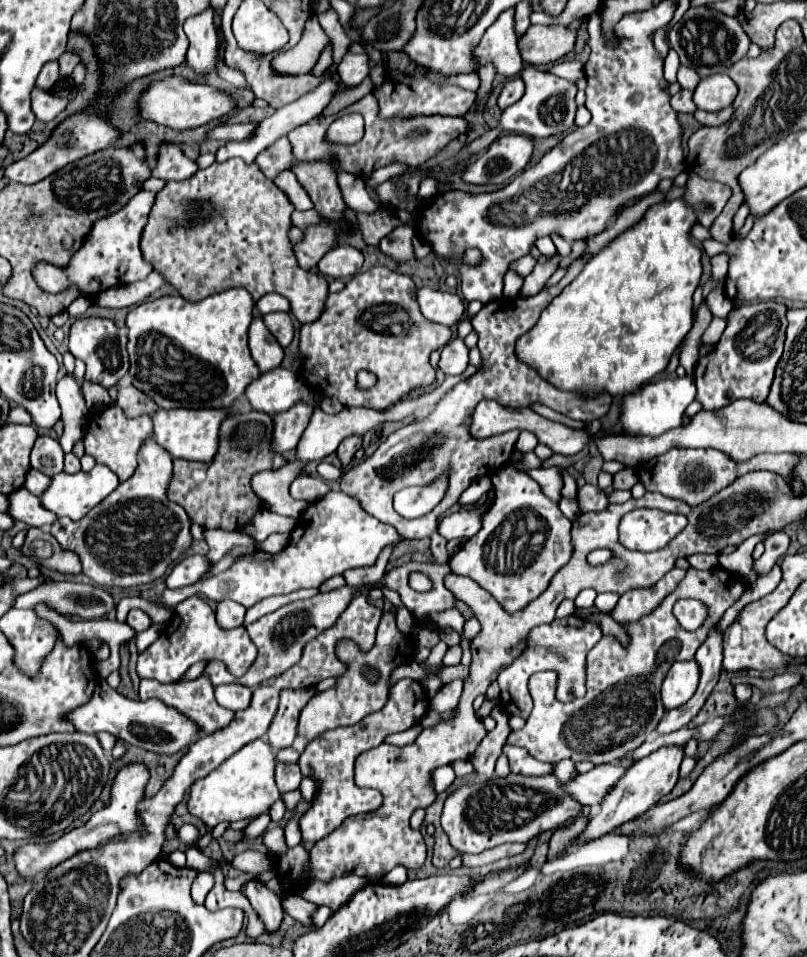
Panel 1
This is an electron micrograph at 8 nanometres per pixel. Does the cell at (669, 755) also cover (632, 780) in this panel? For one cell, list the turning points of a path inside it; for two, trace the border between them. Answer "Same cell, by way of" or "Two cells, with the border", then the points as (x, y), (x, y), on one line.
Same cell, by way of (652, 765)

